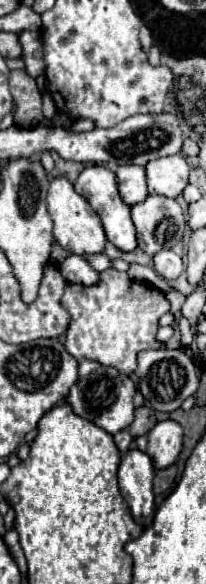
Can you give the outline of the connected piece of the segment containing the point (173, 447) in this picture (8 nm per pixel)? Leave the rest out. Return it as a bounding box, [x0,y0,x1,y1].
[147,420,183,470]

